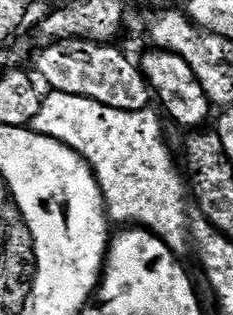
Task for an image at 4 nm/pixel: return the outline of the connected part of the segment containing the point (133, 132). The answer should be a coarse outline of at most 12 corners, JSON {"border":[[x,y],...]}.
{"border":[[48,91],[30,127],[91,167],[116,225],[182,250],[160,113]]}

